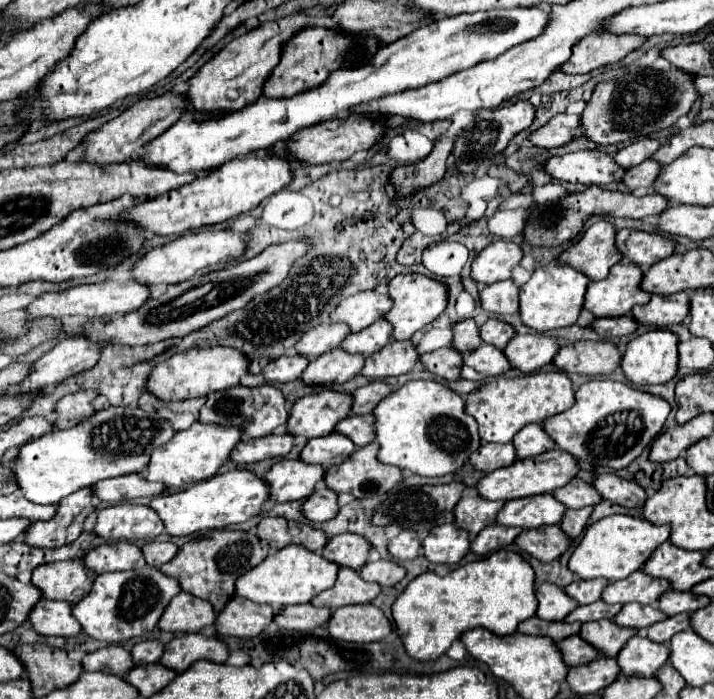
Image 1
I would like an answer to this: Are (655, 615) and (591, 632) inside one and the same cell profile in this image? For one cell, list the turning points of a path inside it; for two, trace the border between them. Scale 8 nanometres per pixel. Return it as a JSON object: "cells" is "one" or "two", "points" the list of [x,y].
{"cells":"two","points":[[613,620],[615,622],[615,625],[629,629],[636,629],[639,633]]}

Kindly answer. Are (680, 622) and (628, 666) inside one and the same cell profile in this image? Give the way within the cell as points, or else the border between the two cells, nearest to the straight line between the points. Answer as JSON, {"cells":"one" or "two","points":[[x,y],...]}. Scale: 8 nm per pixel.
{"cells":"two","points":[[644,634],[647,636],[648,640],[654,641],[655,643],[668,644]]}

